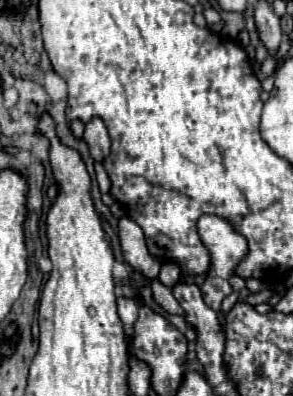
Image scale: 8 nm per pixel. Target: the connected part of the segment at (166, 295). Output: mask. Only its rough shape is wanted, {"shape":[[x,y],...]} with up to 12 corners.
{"shape":[[152,281],[152,297],[170,315],[184,315],[170,287]]}

